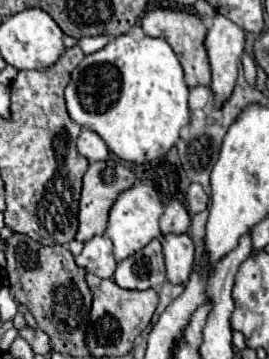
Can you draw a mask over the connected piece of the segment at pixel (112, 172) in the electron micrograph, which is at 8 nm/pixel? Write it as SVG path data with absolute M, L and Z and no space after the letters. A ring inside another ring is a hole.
M113 159L97 161L97 163L89 165L89 169L83 177L83 191L81 191L81 203L79 203L79 229L77 229L77 235L75 235L77 241L85 243L95 235L105 233L107 213L109 213L111 205L115 203L115 199L121 191L125 191L133 185L133 181L135 181L133 173L127 167L123 167L121 163L113 161Z

